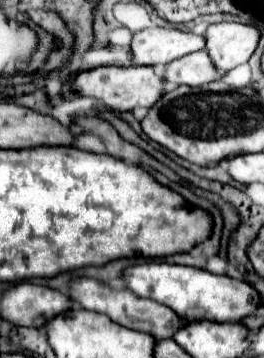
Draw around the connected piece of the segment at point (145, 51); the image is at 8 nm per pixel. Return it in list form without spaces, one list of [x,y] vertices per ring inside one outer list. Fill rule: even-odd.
[[[153,25],[133,33],[131,61],[133,65],[161,67],[167,61],[179,59],[199,49],[203,49],[203,35]]]

